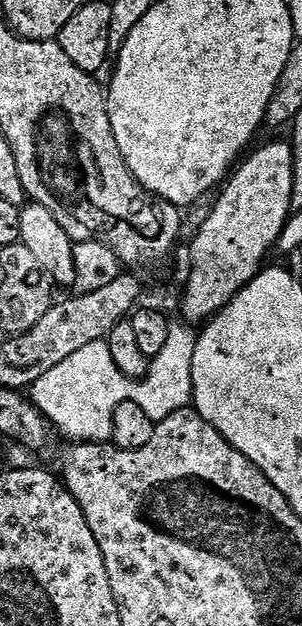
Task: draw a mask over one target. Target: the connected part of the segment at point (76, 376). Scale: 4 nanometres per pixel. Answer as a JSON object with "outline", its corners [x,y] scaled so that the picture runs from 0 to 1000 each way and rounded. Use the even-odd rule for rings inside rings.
{"outline":[[[570,511],[556,524],[553,550],[530,565],[497,577],[493,594],[477,609],[430,607],[371,578],[364,551],[351,543],[275,553],[252,565],[212,572],[199,585],[172,585],[106,615],[113,645],[162,668],[169,679],[232,706],[334,709],[374,704],[371,661],[397,642],[434,639],[477,652],[513,676],[556,668],[583,655],[639,644],[636,570],[646,564],[652,532],[639,522],[596,511]]]}

